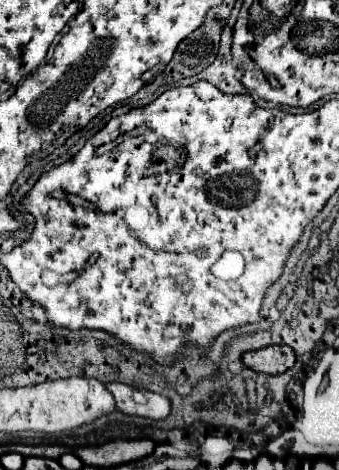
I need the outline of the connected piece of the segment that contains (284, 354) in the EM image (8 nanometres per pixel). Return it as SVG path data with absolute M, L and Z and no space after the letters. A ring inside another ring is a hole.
M266 346L254 352L246 352L242 356L242 362L264 374L282 374L296 362L296 352L290 346Z

